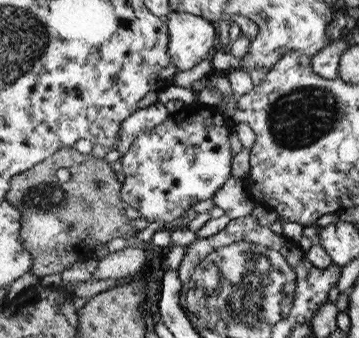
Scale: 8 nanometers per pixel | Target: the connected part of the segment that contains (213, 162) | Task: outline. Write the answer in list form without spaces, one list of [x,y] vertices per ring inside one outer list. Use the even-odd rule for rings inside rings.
[[[208,108],[192,113],[186,119],[166,118],[160,125],[145,131],[138,137],[131,137],[121,156],[121,198],[126,205],[135,207],[141,217],[148,221],[172,222],[199,201],[212,198],[230,177],[230,120],[227,115],[212,113]]]

